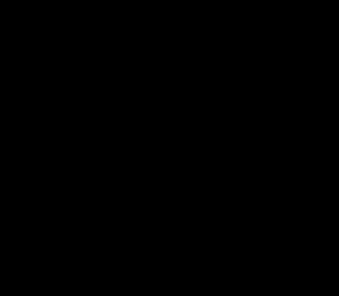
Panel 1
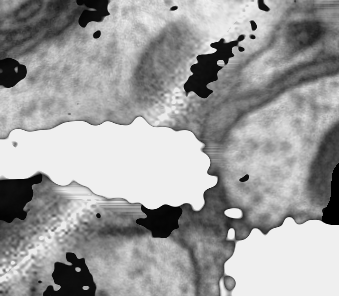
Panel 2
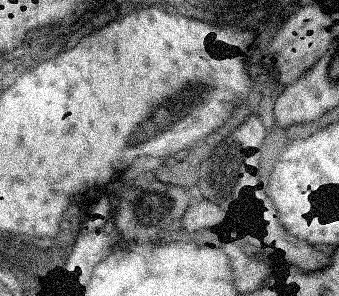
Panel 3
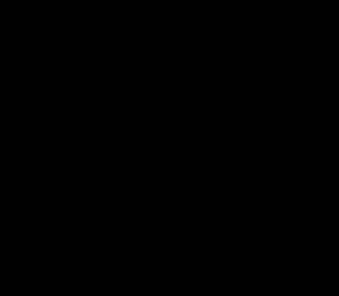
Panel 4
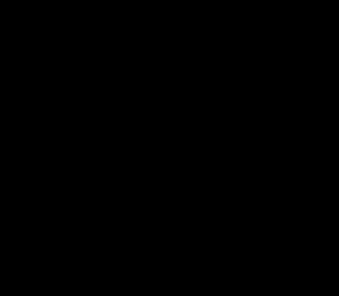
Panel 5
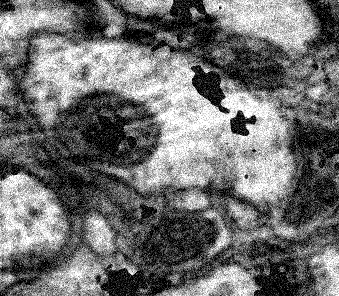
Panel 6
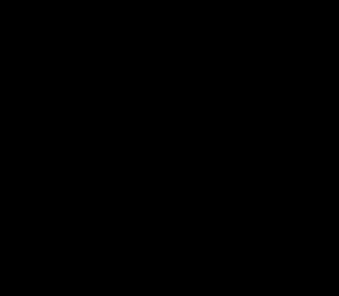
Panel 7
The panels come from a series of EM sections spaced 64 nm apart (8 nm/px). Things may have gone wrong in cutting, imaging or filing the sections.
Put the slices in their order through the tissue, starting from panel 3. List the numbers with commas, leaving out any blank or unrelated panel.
3, 2, 6

